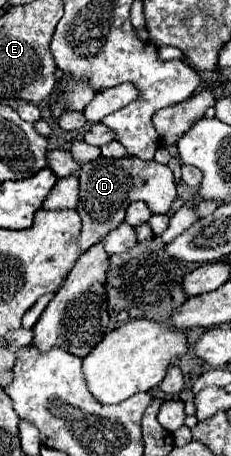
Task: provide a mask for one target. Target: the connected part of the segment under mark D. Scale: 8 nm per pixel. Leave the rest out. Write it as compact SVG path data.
M98 157L90 163L84 163L78 171L80 179L80 201L78 215L82 217L82 233L80 233L80 249L86 251L94 243L102 239L108 231L118 227L124 221L126 207L134 201L144 201L152 213L168 213L172 201L176 199L176 183L170 167L158 161L144 161L140 157L120 157L106 159Z

